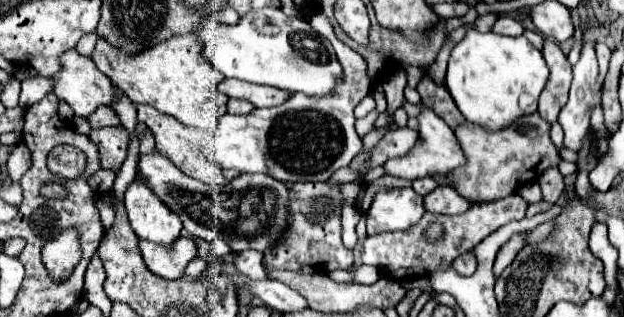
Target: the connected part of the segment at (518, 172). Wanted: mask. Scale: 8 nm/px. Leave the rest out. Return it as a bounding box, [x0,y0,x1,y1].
[435,112,561,204]

